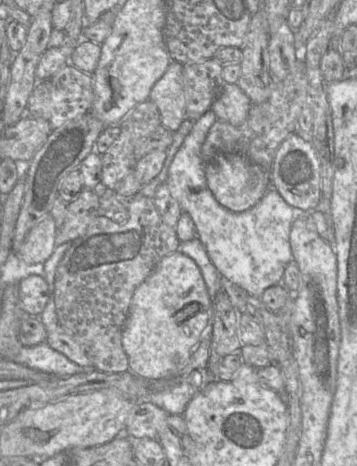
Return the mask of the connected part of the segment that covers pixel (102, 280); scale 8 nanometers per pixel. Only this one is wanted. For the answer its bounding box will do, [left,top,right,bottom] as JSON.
[52,191,180,373]

